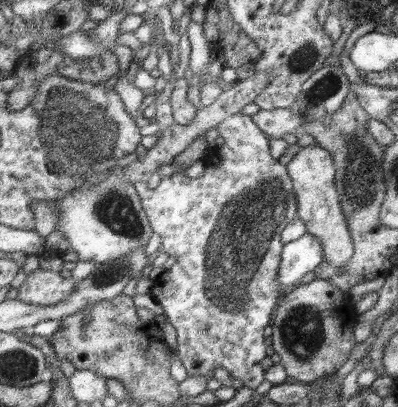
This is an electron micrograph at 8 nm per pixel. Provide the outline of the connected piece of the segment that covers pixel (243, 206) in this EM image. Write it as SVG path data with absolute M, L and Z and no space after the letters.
M240 112L217 126L218 133L226 141L221 147L216 147L213 157L206 164L206 169L202 177L191 179L182 174L173 174L170 177L163 177L162 182L154 189L147 187L147 183L138 181L137 192L141 194L141 201L144 203L146 213L149 214L152 228L161 236L161 251L176 257L176 262L170 269L165 269L158 276L152 285L149 294L160 304L164 310L168 321L175 327L178 337L178 353L180 361L187 369L190 377L206 377L207 380L213 378L213 370L216 367L222 367L231 374L231 378L241 387L256 389L258 385L264 382L264 369L260 367L260 361L266 357L266 337L264 337L264 327L270 323L272 309L276 305L278 292L280 292L280 283L278 283L278 271L281 267L281 255L284 251L285 243L281 241L281 234L285 228L297 218L297 194L294 193L293 179L289 177L288 166L282 165L271 155L269 138L256 126L252 116Z

